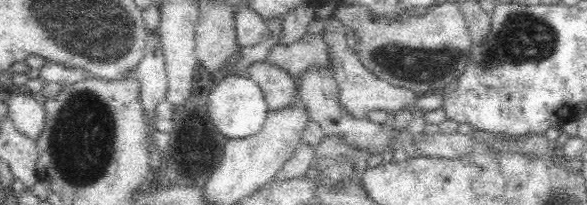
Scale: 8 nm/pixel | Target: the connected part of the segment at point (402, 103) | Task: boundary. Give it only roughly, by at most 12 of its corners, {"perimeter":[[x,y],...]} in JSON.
{"perimeter":[[332,16],[324,41],[342,105],[358,119],[408,110],[423,130],[420,94],[372,74],[347,46]]}

